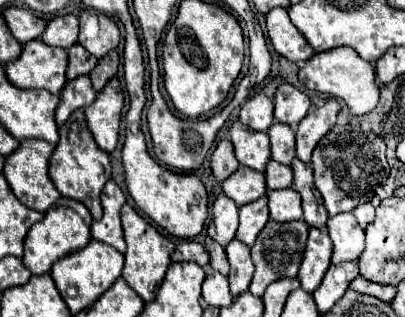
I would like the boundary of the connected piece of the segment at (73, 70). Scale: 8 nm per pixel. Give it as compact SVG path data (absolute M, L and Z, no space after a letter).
M72 45L70 49L68 49L68 59L70 59L70 63L68 63L68 79L74 79L74 77L80 77L80 75L90 75L90 71L96 67L96 63L98 63L98 59L92 55L92 53L88 53L82 45Z

